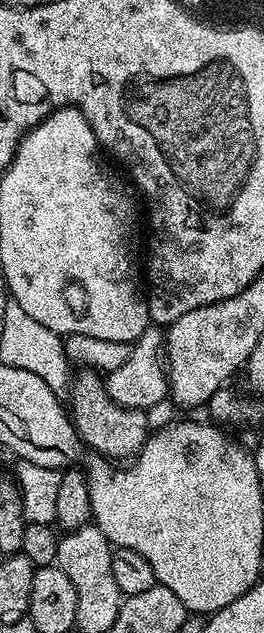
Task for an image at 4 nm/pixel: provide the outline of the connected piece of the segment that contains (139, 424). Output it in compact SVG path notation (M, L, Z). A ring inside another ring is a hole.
M83 369L83 374L73 379L68 391L68 406L72 411L74 427L78 436L93 453L111 460L133 459L152 433L152 425L145 410L125 410L112 396L108 396L106 383L101 373L93 369ZM74 409L74 410L73 410Z

